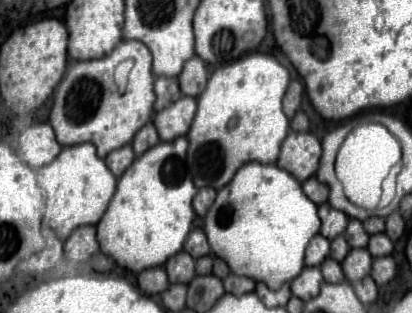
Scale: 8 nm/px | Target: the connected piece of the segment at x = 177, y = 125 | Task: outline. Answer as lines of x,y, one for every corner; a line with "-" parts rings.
182,96
180,100
172,102
168,108
156,112
154,126
162,142
172,142
178,136
186,136
190,130
190,122
196,114
196,98

